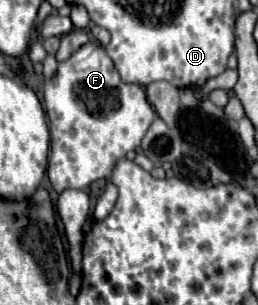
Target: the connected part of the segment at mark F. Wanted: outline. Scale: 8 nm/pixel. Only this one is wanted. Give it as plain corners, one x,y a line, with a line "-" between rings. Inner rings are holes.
97,41
85,43
67,61
59,63
55,79
49,79
45,83
43,101
45,101
45,111
49,117
49,131
51,131
51,151
49,151
47,175
49,175
51,187
57,193
65,189
87,189
89,183
97,179
109,179
109,175
113,173
115,161
123,159
129,151
135,151
139,147
145,131
157,117
155,109
147,101
145,89
135,83
131,85
123,83
113,61
105,53
105,47
97,45

